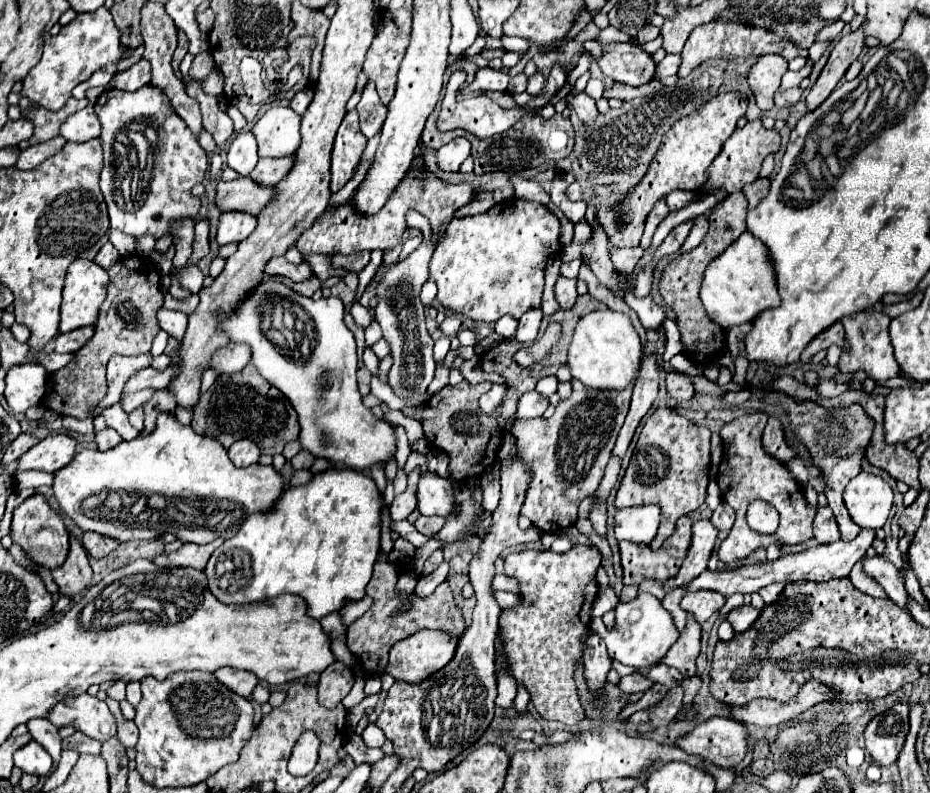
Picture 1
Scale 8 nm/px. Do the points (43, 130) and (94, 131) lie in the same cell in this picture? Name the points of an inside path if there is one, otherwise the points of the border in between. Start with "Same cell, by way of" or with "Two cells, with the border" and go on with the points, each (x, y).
Two cells, with the border (59, 136), (60, 125), (70, 115), (84, 109), (89, 103)

